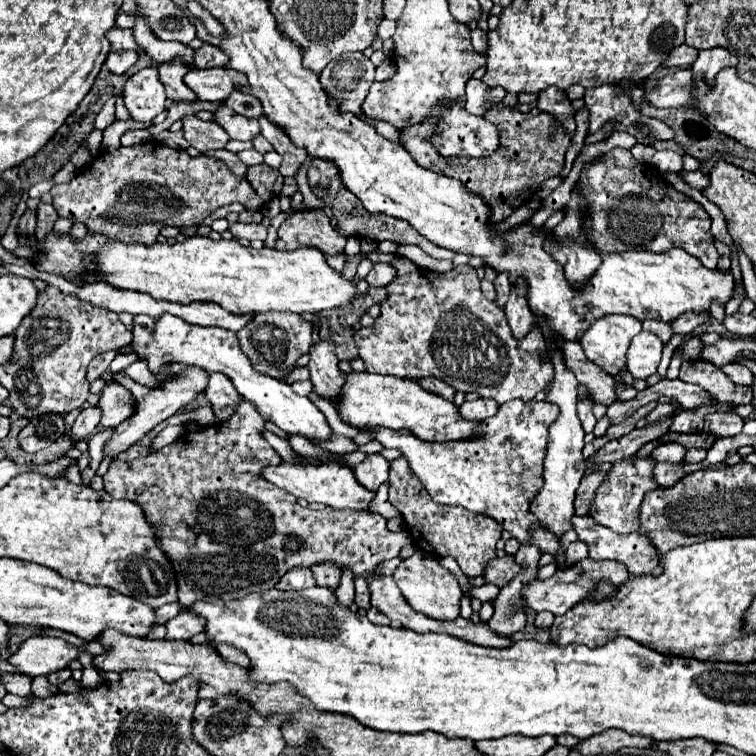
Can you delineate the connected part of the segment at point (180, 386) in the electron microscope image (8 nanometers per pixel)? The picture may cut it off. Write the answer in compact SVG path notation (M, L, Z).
M186 371L184 375L178 375L176 379L166 381L160 389L148 389L148 387L144 387L144 385L140 385L140 383L136 383L136 381L132 381L128 375L122 375L122 373L114 375L114 381L120 383L120 385L124 385L132 395L136 395L136 399L140 399L140 407L136 407L136 415L132 415L132 419L126 419L124 423L120 423L120 425L114 429L112 437L104 443L104 457L110 457L110 459L114 459L118 453L122 453L122 451L126 451L128 447L132 447L134 443L138 443L138 441L140 441L144 435L148 435L160 421L168 419L170 415L178 413L184 405L188 405L190 401L194 401L196 395L202 393L204 387L208 385L208 375L204 375L204 371Z

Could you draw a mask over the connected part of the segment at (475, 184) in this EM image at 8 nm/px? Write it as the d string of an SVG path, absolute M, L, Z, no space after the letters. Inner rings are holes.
M492 107L488 111L492 115L492 125L500 131L500 147L482 159L466 159L466 157L442 157L432 147L432 123L420 123L420 127L410 127L406 133L402 133L402 145L404 149L422 163L424 169L430 169L434 173L452 177L462 181L468 191L478 193L482 199L492 203L492 219L496 223L504 221L518 209L520 205L528 203L530 197L536 193L542 181L556 177L564 169L564 155L570 147L568 135L564 135L564 127L560 127L560 121L556 121L548 113L530 115L522 113L516 107ZM556 125L556 135L550 137L550 129Z

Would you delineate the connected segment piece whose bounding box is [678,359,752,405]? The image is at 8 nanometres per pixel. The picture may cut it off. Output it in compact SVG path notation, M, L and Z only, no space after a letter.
M700 359L696 361L684 361L680 367L680 377L686 383L700 385L704 391L708 391L718 403L732 403L732 405L748 405L752 401L752 389L734 385L722 369L712 367L712 363L704 363Z

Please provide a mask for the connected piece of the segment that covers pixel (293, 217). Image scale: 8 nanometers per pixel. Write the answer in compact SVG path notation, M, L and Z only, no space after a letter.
M294 211L278 227L276 249L294 251L298 247L316 247L326 255L338 255L344 251L346 239L330 227L330 219L324 211Z

